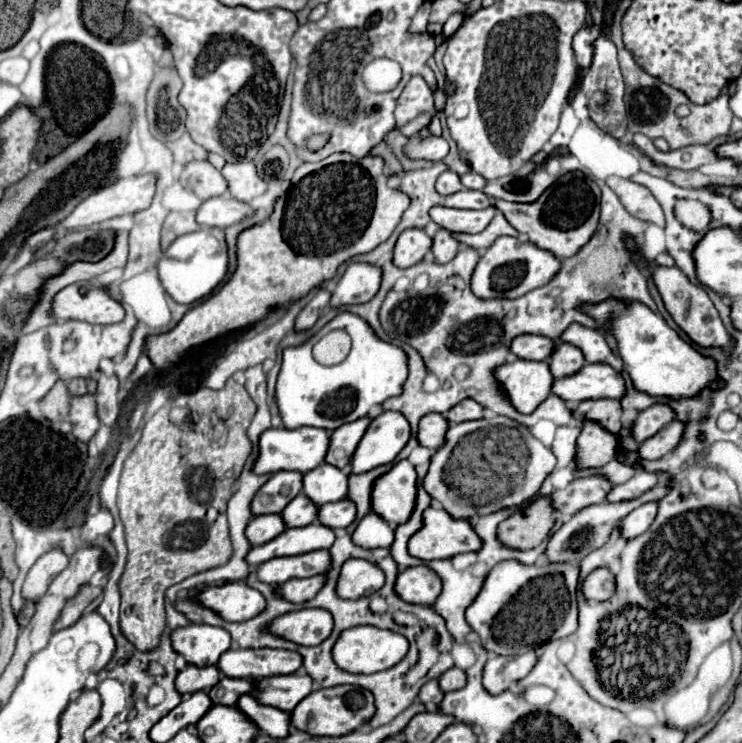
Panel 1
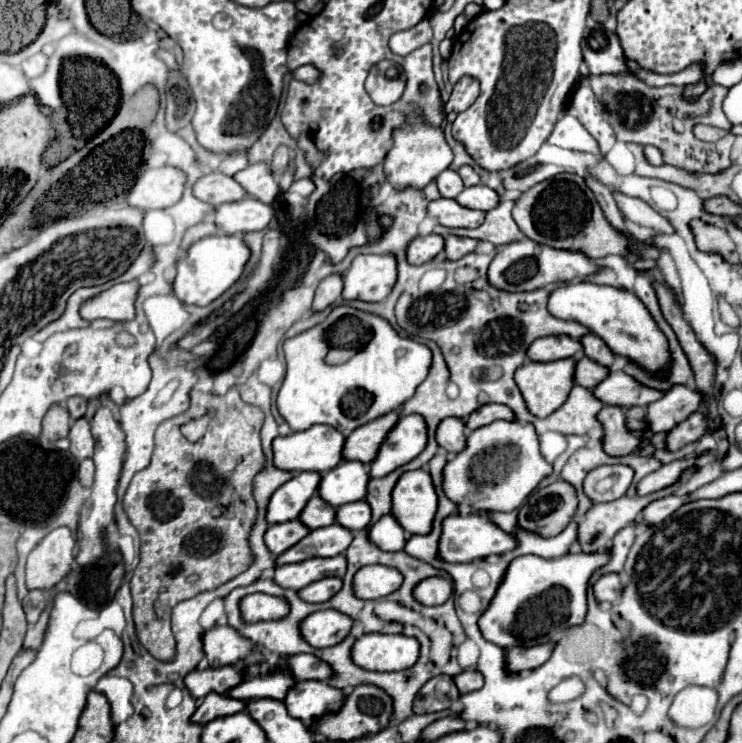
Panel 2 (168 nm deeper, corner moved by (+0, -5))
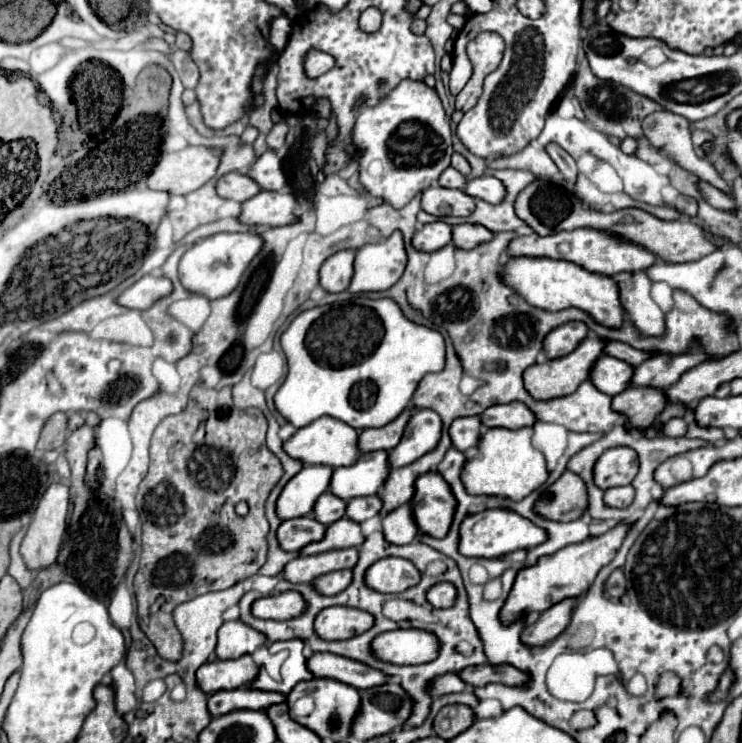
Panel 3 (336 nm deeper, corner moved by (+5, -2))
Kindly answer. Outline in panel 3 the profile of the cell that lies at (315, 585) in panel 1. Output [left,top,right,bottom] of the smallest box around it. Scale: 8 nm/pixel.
[313,569,351,595]

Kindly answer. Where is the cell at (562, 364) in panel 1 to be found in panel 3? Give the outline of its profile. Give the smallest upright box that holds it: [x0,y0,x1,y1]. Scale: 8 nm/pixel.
[591,355,633,395]

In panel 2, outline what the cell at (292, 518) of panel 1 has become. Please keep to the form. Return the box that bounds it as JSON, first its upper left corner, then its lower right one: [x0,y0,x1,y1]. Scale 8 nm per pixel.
[298,496,336,530]

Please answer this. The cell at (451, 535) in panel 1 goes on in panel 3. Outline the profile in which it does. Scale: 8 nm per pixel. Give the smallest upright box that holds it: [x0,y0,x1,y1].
[459,509,547,559]

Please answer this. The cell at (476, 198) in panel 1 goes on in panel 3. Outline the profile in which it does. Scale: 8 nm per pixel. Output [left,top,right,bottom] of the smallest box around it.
[465,175,507,205]

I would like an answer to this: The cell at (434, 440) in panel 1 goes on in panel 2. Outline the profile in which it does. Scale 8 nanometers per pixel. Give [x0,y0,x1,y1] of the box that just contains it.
[436,418,464,454]

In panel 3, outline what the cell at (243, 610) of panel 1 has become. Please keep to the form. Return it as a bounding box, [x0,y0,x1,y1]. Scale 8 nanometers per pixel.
[253,591,307,619]

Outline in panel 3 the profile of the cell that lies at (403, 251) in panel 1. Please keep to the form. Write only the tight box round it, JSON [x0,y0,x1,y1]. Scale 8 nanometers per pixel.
[413,221,453,251]

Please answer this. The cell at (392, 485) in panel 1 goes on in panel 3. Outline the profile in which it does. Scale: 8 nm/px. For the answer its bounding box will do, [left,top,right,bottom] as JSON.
[411,473,455,539]

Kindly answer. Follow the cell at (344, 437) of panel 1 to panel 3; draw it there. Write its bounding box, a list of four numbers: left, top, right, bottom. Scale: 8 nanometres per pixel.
[359,409,411,453]

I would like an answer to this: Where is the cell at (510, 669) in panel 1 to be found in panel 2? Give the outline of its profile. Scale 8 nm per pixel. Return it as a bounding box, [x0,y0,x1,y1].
[506,644,552,672]

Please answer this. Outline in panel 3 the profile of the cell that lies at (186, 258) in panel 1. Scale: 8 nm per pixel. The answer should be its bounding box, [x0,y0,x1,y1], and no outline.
[179,231,263,299]

